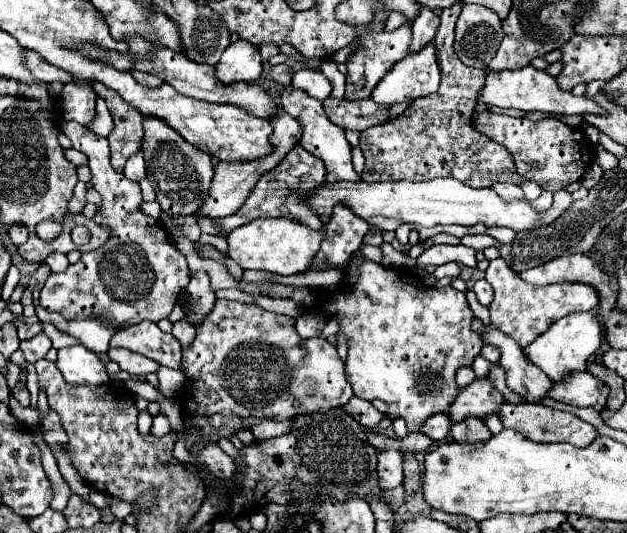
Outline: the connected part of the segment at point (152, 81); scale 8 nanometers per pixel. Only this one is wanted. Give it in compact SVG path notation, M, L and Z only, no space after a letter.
M132 71L132 75L134 75L134 79L136 79L140 85L144 85L144 87L150 87L150 89L154 89L154 87L160 87L160 85L164 83L162 79L158 79L158 77L150 75L150 73L138 73L138 71Z

